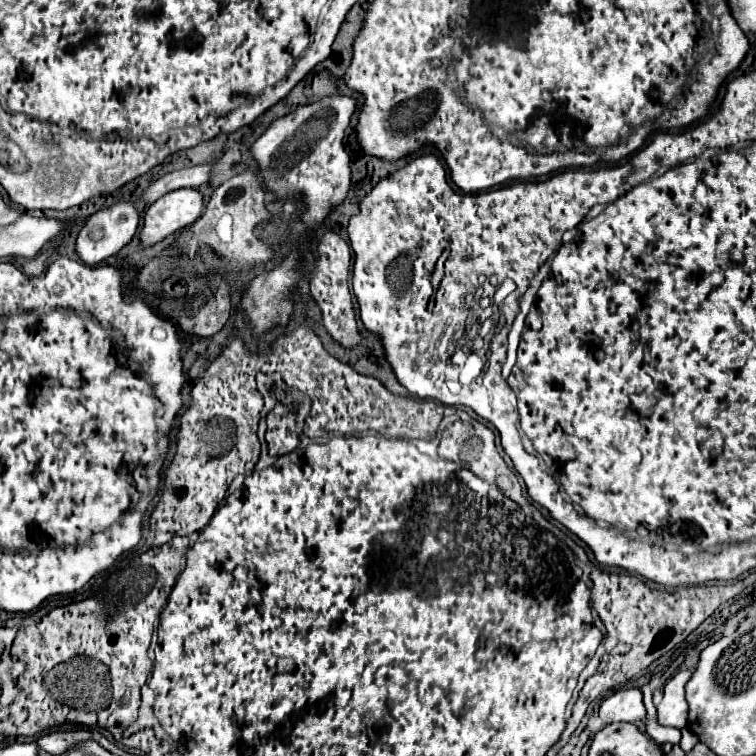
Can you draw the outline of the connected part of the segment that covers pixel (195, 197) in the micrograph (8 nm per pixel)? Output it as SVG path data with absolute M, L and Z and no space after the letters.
M177 189L157 199L147 211L141 229L139 249L147 249L167 235L191 225L203 209L203 195L197 189Z

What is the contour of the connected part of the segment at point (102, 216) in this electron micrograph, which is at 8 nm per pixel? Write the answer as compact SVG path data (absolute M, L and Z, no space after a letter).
M131 201L129 203L115 203L113 207L103 209L103 211L91 215L83 223L83 227L79 229L79 235L77 235L75 253L79 255L79 259L85 265L97 265L103 259L115 255L121 247L125 247L133 239L137 227L139 227L139 213L137 213L135 205Z

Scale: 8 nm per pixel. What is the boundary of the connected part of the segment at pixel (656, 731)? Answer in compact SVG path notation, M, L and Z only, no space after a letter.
M649 684L641 687L641 693L643 693L643 702L646 709L645 729L647 729L647 735L653 737L657 743L679 743L681 739L681 731L675 729L675 727L663 727L657 723L657 711L656 706L653 703L653 692Z

